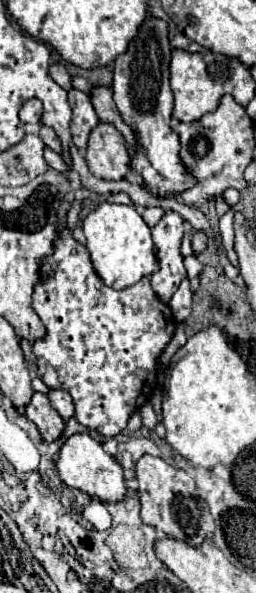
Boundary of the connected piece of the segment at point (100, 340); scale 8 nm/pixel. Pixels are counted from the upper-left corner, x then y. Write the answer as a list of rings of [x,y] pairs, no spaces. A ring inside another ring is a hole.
[[[70,230],[58,232],[58,238],[56,238],[56,242],[54,242],[54,252],[52,252],[50,256],[46,256],[46,258],[40,260],[40,272],[38,272],[38,276],[40,276],[40,278],[38,278],[36,286],[34,286],[34,294],[32,294],[32,300],[34,300],[34,302],[32,302],[32,304],[34,304],[36,314],[40,316],[40,320],[42,320],[44,326],[46,326],[46,336],[40,338],[40,340],[36,340],[36,342],[32,344],[32,352],[34,352],[36,358],[38,358],[38,376],[42,378],[42,382],[44,382],[48,388],[56,388],[56,390],[66,390],[66,392],[70,392],[70,396],[72,396],[72,400],[74,400],[74,418],[76,418],[80,424],[84,424],[84,426],[90,428],[90,430],[96,430],[96,432],[102,434],[102,436],[112,438],[112,436],[120,434],[120,432],[126,428],[126,422],[128,422],[130,414],[136,412],[136,410],[140,410],[140,408],[150,400],[150,396],[152,396],[152,392],[154,392],[154,386],[156,386],[156,360],[158,360],[158,356],[162,354],[162,350],[168,346],[168,342],[172,340],[172,336],[174,336],[172,332],[174,332],[174,328],[176,328],[176,322],[174,322],[172,316],[168,314],[170,308],[168,308],[168,304],[162,304],[162,300],[160,300],[158,296],[156,296],[156,304],[154,304],[154,292],[150,290],[150,278],[140,278],[134,286],[128,286],[128,288],[124,288],[124,290],[114,290],[114,288],[106,286],[106,284],[98,278],[98,274],[94,272],[92,262],[90,262],[90,254],[88,254],[86,246],[82,246],[78,240],[74,240],[74,236],[72,236]]]

